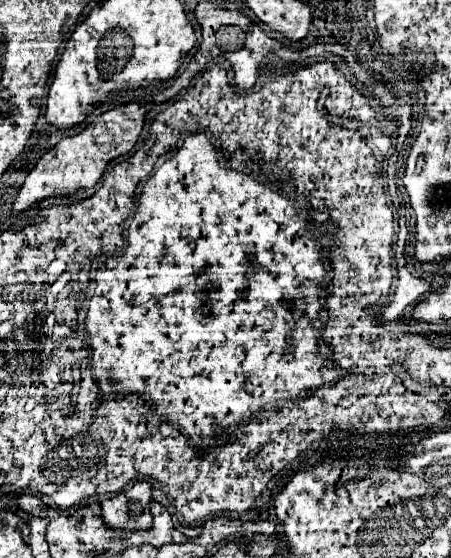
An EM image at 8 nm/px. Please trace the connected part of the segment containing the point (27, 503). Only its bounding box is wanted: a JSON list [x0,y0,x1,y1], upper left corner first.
[19,494,43,516]

